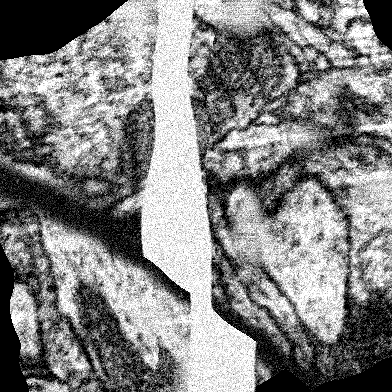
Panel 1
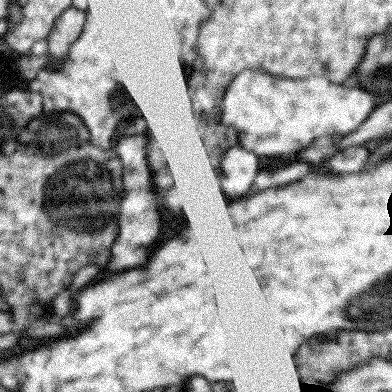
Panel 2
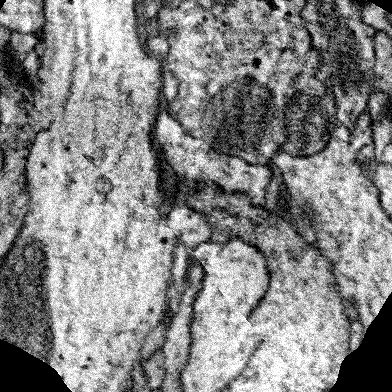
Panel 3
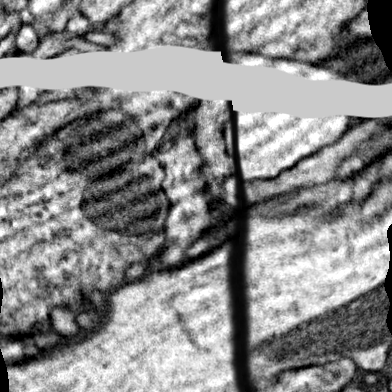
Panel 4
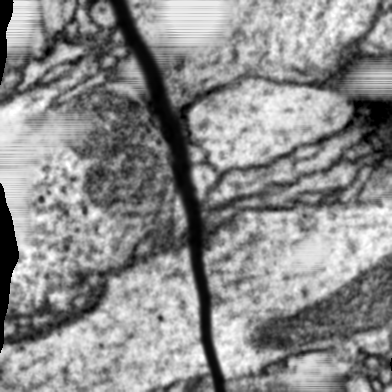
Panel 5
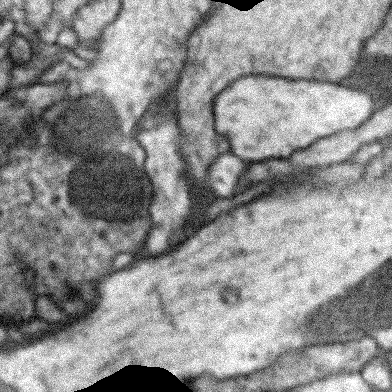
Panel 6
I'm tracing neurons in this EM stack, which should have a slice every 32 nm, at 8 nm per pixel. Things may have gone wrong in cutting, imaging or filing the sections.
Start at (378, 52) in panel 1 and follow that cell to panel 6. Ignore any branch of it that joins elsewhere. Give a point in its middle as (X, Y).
(87, 25)

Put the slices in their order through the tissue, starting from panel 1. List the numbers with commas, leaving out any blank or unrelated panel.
1, 5, 4, 6, 3, 2

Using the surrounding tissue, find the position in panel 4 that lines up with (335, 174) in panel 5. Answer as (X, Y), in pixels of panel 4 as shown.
(334, 189)

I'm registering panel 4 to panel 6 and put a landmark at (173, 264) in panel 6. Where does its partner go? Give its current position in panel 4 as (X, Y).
(193, 277)

